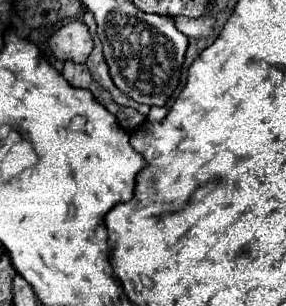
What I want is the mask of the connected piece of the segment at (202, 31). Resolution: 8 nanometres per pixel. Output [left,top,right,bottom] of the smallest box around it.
[173,17,215,37]

